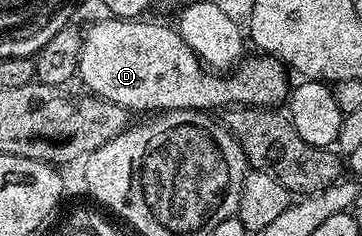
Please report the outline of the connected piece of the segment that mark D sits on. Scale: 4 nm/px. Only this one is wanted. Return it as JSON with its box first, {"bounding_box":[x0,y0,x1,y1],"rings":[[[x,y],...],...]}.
{"bounding_box":[76,18,289,114],"rings":[[[144,18],[107,19],[83,29],[76,67],[78,80],[99,99],[114,102],[133,113],[152,112],[148,114],[182,110],[208,112],[212,108],[224,110],[229,106],[275,109],[289,99],[289,69],[277,56],[249,55],[241,59],[234,70],[221,74],[201,64],[175,27],[147,24]]]}

